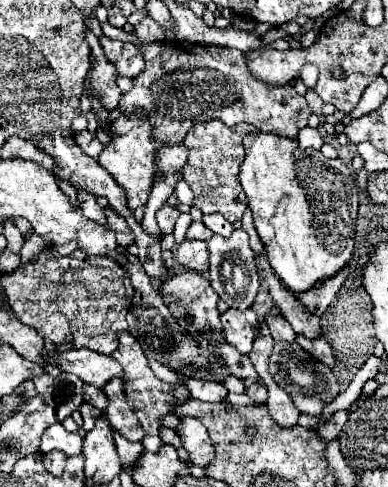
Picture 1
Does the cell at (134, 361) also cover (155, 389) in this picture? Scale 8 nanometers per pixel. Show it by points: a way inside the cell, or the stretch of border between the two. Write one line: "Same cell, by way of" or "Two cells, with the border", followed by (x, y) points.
Same cell, by way of (148, 375)

